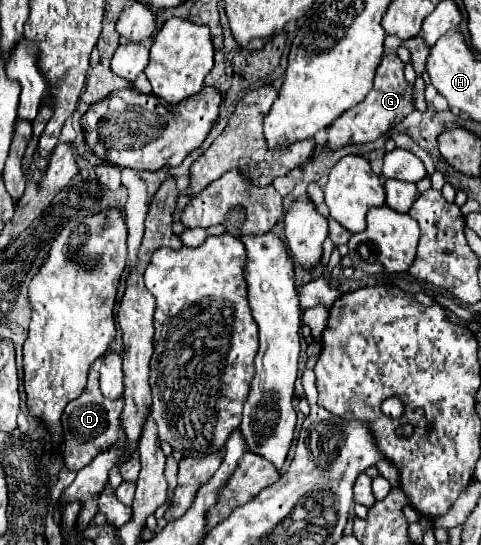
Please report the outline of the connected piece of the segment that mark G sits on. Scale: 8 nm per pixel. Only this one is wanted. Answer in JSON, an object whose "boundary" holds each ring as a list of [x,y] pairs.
{"boundary":[[[386,54],[376,70],[374,88],[370,94],[354,108],[346,110],[330,128],[328,128],[328,150],[340,150],[352,144],[368,144],[378,140],[392,124],[400,124],[410,112],[414,110],[412,104],[412,86],[404,80],[404,62],[396,54]]]}

